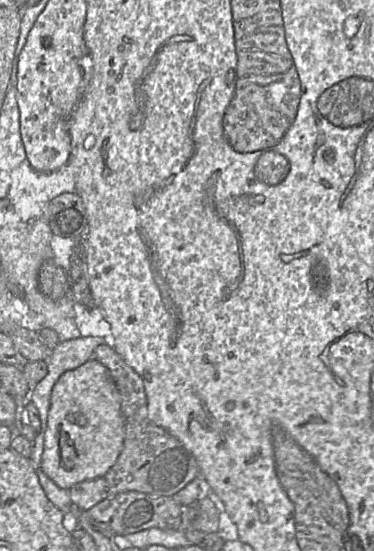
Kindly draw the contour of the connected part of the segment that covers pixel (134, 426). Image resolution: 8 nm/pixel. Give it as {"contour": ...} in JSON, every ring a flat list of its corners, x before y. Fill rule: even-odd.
{"contour":[[99,345,94,350,92,359,108,369,118,389,125,438,121,453,106,474,77,483,68,490,73,505,82,511,88,511,99,502,126,491,157,497,173,496,199,475,194,457,174,436,149,419,142,379,112,345]]}

